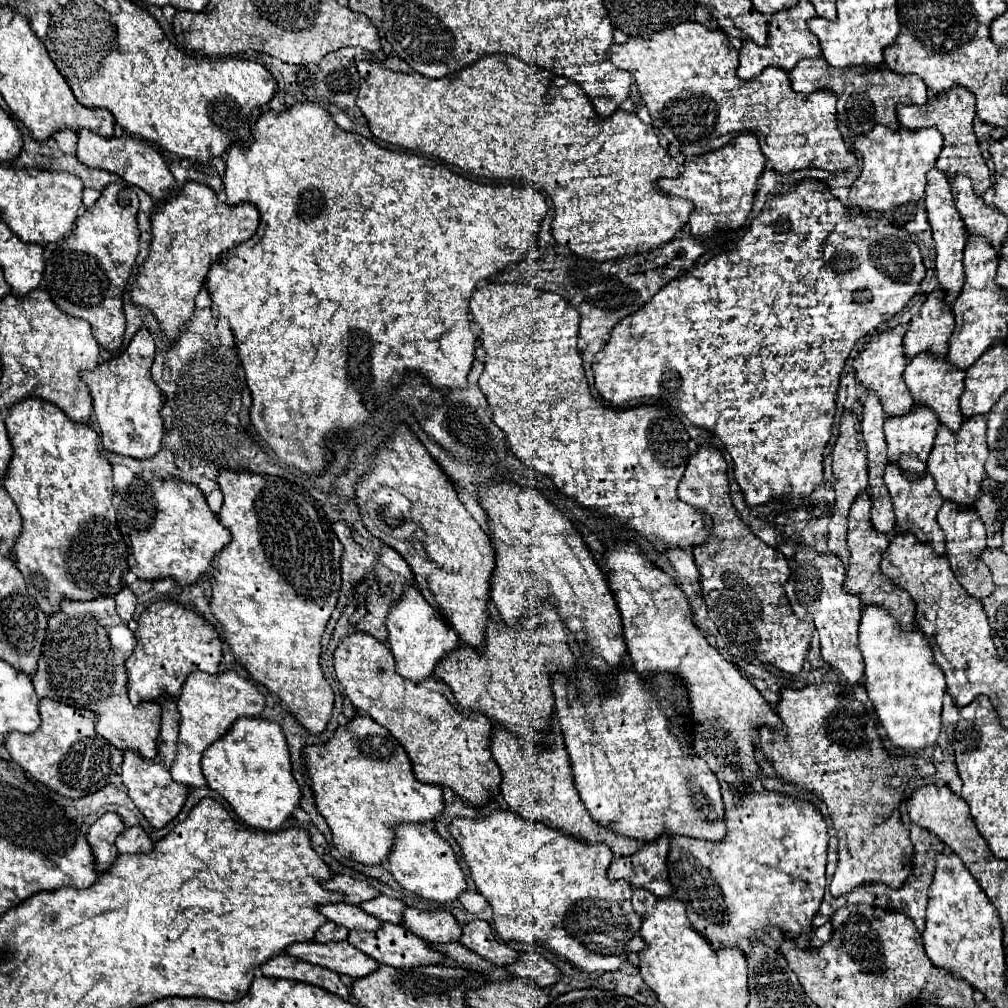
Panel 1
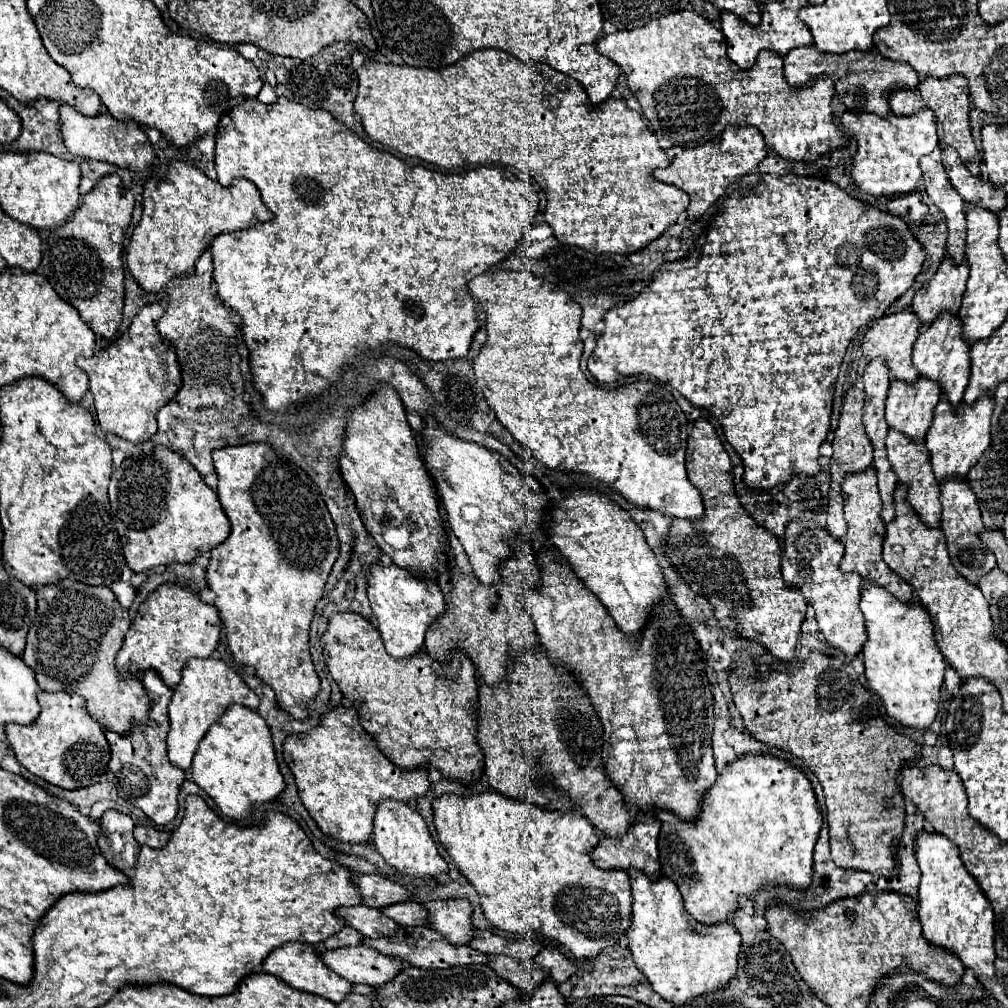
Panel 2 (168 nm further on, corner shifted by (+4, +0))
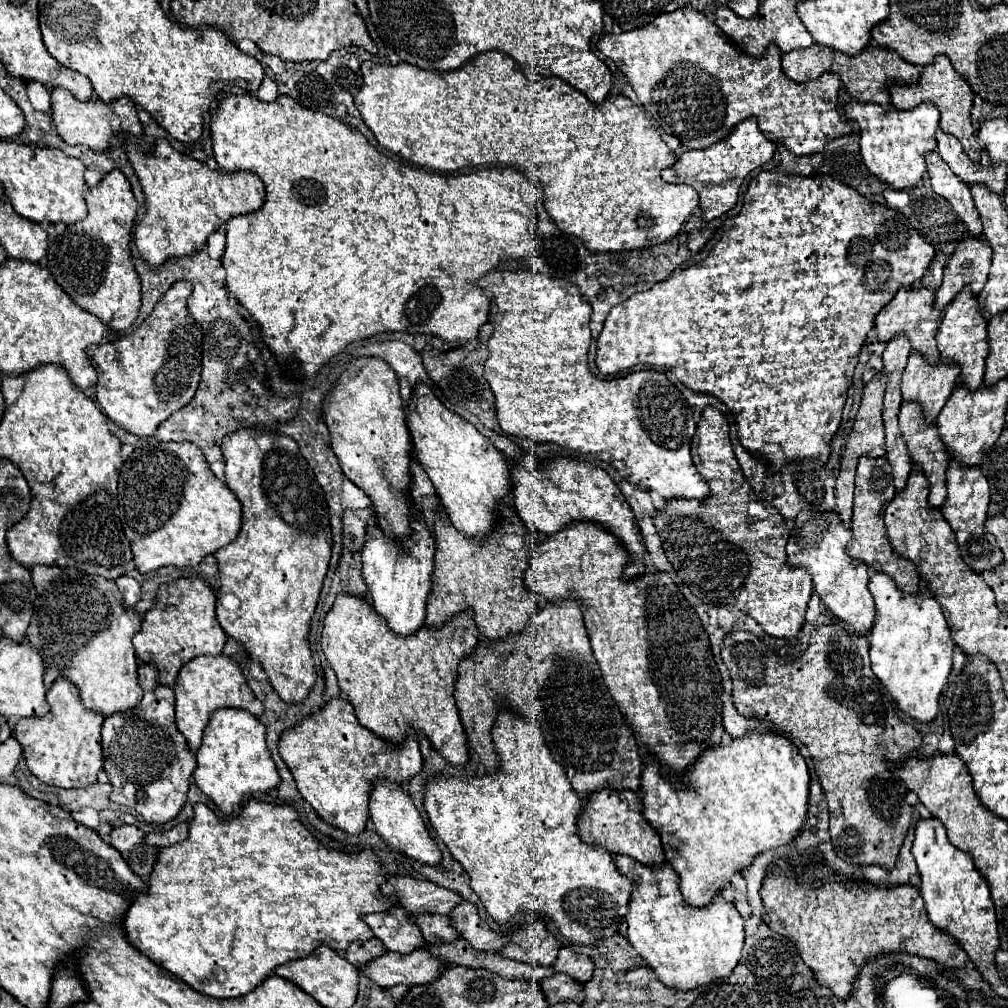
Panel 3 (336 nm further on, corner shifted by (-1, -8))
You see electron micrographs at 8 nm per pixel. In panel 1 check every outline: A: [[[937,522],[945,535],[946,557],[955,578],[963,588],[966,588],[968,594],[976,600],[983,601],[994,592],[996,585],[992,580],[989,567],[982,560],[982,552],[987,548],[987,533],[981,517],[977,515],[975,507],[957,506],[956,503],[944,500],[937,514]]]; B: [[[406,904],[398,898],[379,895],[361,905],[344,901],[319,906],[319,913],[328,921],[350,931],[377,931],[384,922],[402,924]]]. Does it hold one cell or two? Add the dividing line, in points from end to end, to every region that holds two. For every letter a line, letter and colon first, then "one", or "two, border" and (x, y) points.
A: one
B: two, border (359, 906), (371, 914), (383, 922)

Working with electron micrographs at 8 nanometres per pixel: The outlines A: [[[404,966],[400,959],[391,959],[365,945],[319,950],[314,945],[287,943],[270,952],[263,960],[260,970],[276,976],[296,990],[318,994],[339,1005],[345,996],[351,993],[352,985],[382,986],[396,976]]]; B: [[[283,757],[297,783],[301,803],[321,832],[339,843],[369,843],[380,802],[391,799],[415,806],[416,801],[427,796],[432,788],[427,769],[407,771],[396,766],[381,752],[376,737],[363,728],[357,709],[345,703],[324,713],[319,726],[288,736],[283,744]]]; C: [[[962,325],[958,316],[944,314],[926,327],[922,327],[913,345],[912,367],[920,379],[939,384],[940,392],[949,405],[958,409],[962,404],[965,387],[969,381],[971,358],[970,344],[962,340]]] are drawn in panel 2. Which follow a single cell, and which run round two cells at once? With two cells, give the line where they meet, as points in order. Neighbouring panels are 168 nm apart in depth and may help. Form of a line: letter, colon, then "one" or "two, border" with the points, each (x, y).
A: two, border (320, 950), (318, 953), (320, 959), (352, 984)
B: one
C: one

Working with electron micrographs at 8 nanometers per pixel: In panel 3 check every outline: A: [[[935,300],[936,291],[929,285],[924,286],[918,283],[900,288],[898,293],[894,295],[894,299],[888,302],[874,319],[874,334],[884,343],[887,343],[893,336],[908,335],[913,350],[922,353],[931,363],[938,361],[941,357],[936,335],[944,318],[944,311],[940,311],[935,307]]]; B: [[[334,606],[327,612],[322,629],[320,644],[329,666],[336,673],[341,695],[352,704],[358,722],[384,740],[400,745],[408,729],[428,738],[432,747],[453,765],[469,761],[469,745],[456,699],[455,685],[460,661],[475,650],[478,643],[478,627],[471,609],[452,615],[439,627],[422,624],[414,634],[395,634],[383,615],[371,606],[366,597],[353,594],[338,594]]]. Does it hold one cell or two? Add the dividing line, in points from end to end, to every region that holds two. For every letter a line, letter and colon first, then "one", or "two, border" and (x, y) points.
A: one
B: one

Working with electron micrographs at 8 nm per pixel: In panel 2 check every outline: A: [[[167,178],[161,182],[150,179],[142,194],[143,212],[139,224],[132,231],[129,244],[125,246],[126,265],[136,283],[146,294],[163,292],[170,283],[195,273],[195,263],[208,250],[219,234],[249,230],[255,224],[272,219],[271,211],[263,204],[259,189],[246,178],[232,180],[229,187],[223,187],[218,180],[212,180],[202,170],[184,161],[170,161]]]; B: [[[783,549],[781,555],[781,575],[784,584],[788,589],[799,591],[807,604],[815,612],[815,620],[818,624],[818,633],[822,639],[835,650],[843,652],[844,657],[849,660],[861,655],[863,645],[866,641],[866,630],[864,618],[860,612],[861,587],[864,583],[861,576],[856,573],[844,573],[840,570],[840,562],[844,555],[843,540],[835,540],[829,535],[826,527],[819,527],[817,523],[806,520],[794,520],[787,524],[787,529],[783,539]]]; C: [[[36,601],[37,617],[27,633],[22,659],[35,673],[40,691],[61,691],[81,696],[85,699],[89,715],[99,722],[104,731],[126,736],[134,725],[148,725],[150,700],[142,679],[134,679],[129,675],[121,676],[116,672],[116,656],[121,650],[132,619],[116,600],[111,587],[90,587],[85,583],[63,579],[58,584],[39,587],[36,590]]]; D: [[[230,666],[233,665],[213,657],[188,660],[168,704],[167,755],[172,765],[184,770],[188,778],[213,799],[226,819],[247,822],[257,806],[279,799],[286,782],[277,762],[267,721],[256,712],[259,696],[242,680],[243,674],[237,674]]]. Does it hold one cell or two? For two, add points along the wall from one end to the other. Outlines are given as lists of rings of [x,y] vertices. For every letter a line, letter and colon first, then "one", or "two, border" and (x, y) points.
A: one
B: one
C: one
D: two, border (255, 710), (237, 702), (233, 703), (206, 730), (198, 742), (188, 774)

